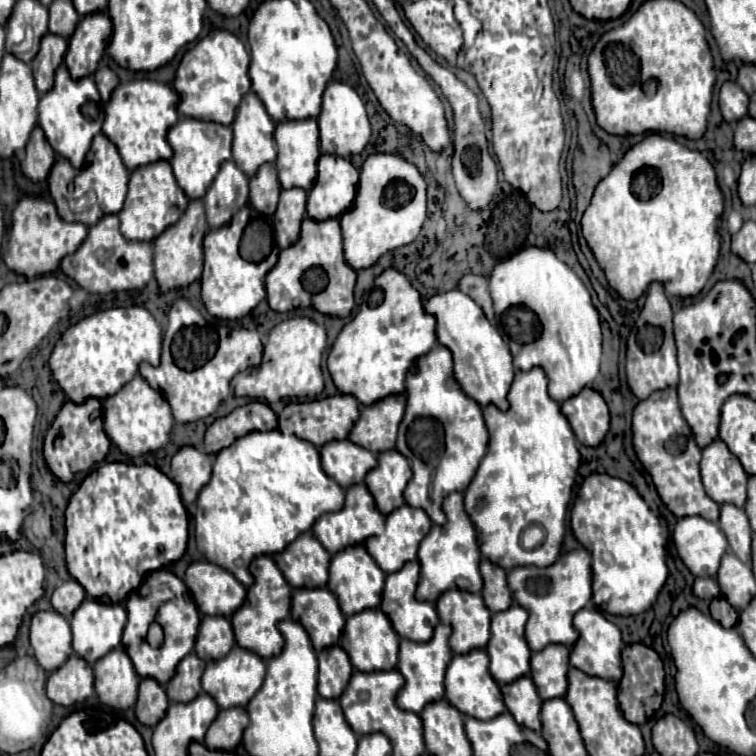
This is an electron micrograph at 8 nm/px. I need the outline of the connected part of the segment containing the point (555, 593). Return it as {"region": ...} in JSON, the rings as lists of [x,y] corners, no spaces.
{"region":[[[576,549],[566,555],[562,555],[554,565],[550,567],[516,567],[510,573],[510,589],[514,591],[514,601],[520,607],[526,607],[528,611],[528,623],[526,623],[526,641],[530,643],[532,651],[542,651],[550,643],[562,643],[566,647],[572,647],[578,639],[578,631],[572,625],[574,615],[588,605],[592,599],[592,559],[586,549]]]}

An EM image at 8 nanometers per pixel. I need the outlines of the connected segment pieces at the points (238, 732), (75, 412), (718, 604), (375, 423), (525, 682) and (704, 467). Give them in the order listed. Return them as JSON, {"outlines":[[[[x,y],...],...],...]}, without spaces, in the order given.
{"outlines":[[[[232,707],[218,713],[218,719],[210,725],[204,745],[220,751],[234,751],[242,741],[242,731],[248,727],[248,715],[244,707]]],[[[88,399],[82,405],[68,401],[56,415],[52,427],[48,429],[48,433],[44,437],[44,461],[46,461],[48,469],[60,481],[70,483],[76,473],[88,471],[106,459],[108,449],[110,449],[110,439],[104,433],[102,417],[104,417],[102,403],[98,399]]],[[[718,597],[710,603],[710,613],[714,619],[718,619],[724,627],[736,627],[738,623],[738,611],[728,603],[726,597]]],[[[390,395],[370,407],[364,407],[358,423],[352,427],[348,439],[374,455],[390,451],[396,445],[398,425],[406,411],[404,395]]],[[[530,677],[518,679],[518,683],[508,683],[506,687],[502,687],[502,697],[518,725],[530,727],[532,731],[542,729],[542,721],[540,721],[542,699]]],[[[716,439],[702,449],[700,471],[708,497],[718,505],[732,503],[736,507],[744,507],[748,475],[742,463],[728,451],[726,443]]]]}

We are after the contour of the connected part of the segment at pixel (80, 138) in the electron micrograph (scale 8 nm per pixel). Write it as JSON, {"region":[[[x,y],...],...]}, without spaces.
{"region":[[[58,67],[54,87],[42,95],[38,105],[38,125],[44,129],[48,143],[52,149],[68,159],[76,169],[80,169],[86,161],[86,153],[90,151],[92,139],[102,131],[102,119],[104,119],[104,107],[96,89],[96,83],[92,77],[74,81],[66,67]]]}

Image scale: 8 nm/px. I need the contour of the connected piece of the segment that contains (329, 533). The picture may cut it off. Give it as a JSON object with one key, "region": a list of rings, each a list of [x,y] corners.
{"region":[[[360,483],[360,485],[348,487],[344,507],[340,511],[326,513],[326,515],[318,517],[312,531],[314,531],[316,539],[326,547],[326,551],[330,551],[334,555],[334,553],[338,553],[338,551],[342,551],[342,549],[346,549],[350,545],[364,543],[372,535],[382,535],[384,523],[386,523],[386,517],[378,511],[378,507],[374,503],[374,497],[370,495],[368,487],[364,483]]]}

